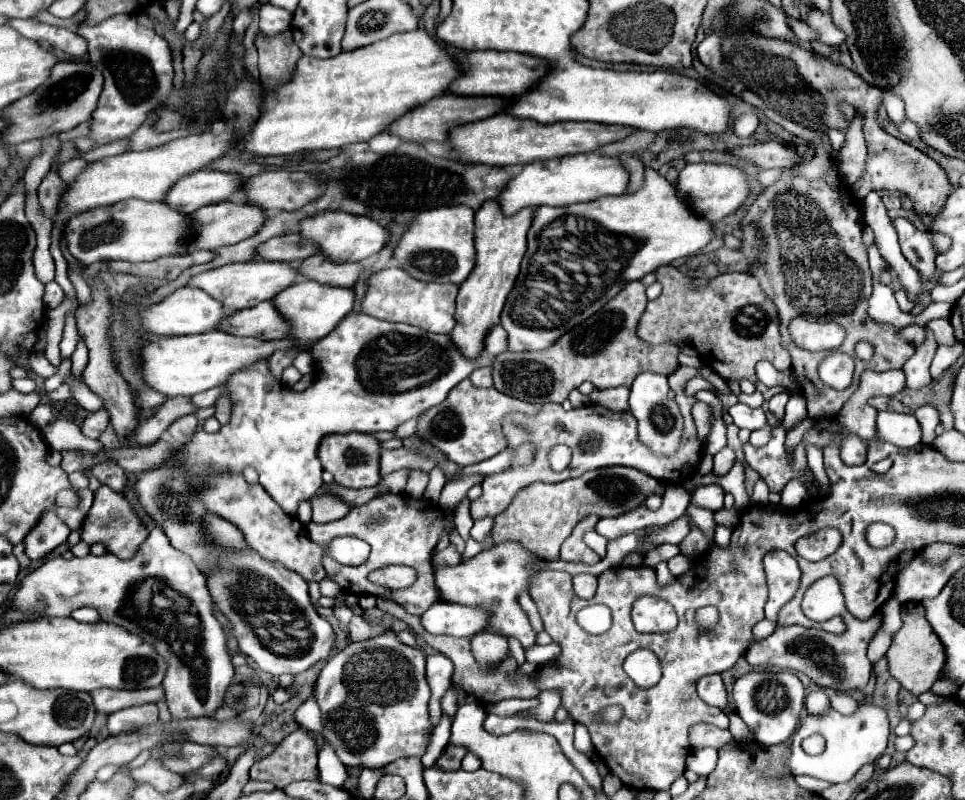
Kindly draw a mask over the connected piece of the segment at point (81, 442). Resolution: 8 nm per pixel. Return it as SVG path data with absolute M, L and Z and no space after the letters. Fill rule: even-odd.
M66 415L64 419L56 419L54 423L48 423L42 431L52 451L84 451L92 455L98 455L100 451L104 451L104 445L98 439L84 437L80 427Z

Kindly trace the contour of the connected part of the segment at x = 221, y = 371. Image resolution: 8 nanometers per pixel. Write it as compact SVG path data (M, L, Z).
M210 331L202 335L168 337L162 341L150 341L142 349L142 369L146 383L166 397L196 395L206 389L224 385L236 371L248 369L258 361L268 361L274 351L294 351L296 345L290 339L264 341L258 337L236 337L226 331Z

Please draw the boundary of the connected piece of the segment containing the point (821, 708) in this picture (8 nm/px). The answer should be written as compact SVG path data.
M816 689L816 691L808 693L806 709L808 709L808 713L824 713L824 711L828 711L830 709L828 695L822 689Z

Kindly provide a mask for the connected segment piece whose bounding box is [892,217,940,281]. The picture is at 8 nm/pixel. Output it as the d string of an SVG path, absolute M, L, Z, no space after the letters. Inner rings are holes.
M896 217L892 219L892 225L898 233L900 239L900 247L904 257L912 263L914 269L918 269L920 273L924 273L924 279L930 281L934 279L932 275L936 275L936 257L938 257L938 249L932 243L932 233L930 231L922 231L918 229L912 221L904 219L904 217Z

